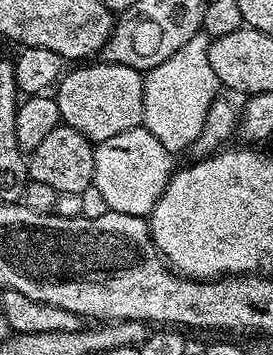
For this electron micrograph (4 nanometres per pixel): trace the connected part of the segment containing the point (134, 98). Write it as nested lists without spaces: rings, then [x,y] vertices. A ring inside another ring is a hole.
[[[102,60],[96,63],[96,66],[79,64],[76,70],[68,69],[57,83],[59,94],[54,95],[60,119],[77,128],[77,132],[85,135],[92,144],[109,140],[109,136],[117,136],[117,132],[129,132],[129,128],[143,121],[144,75],[133,67]]]

